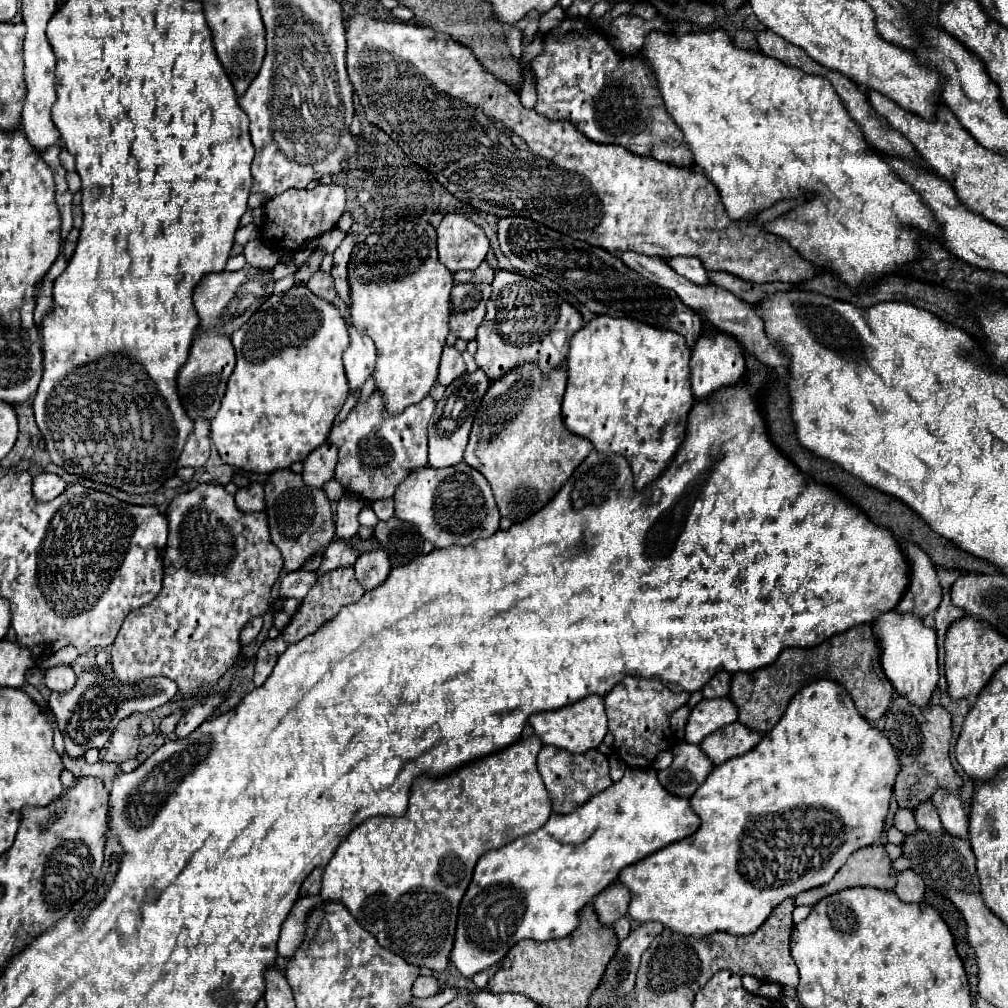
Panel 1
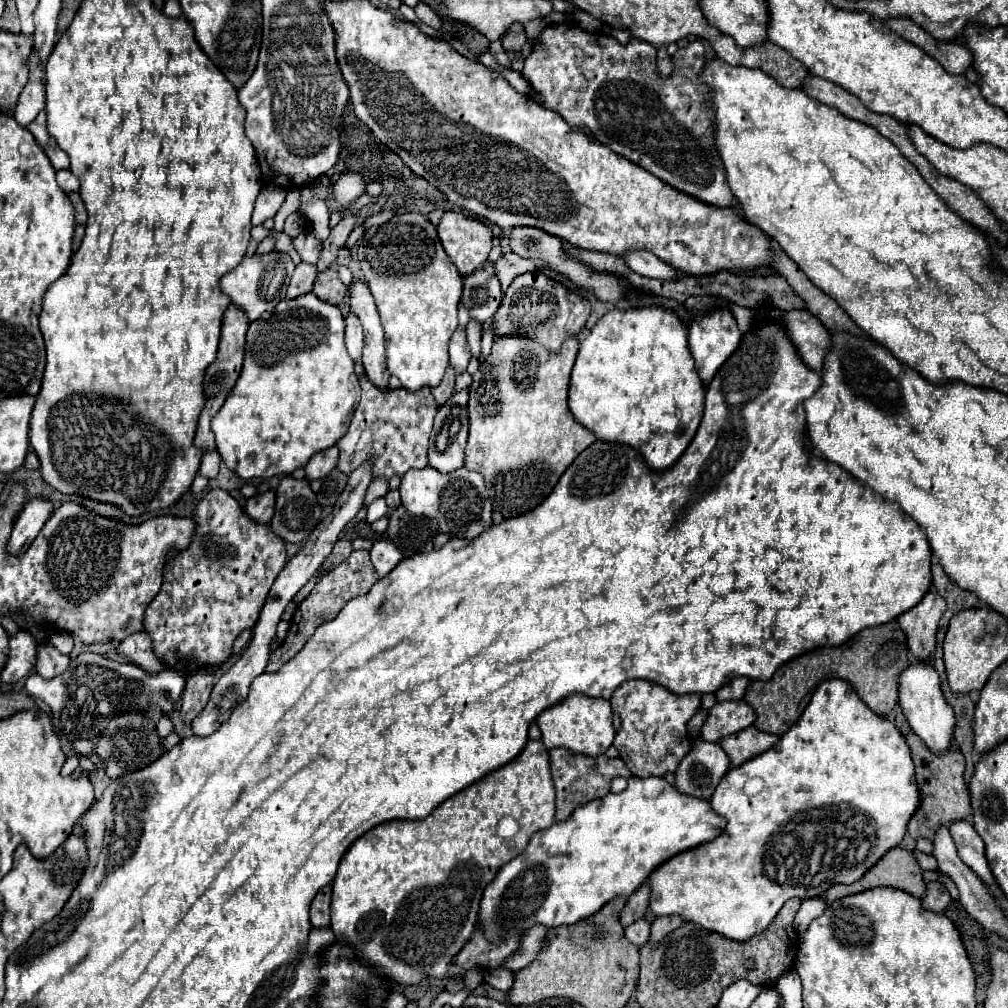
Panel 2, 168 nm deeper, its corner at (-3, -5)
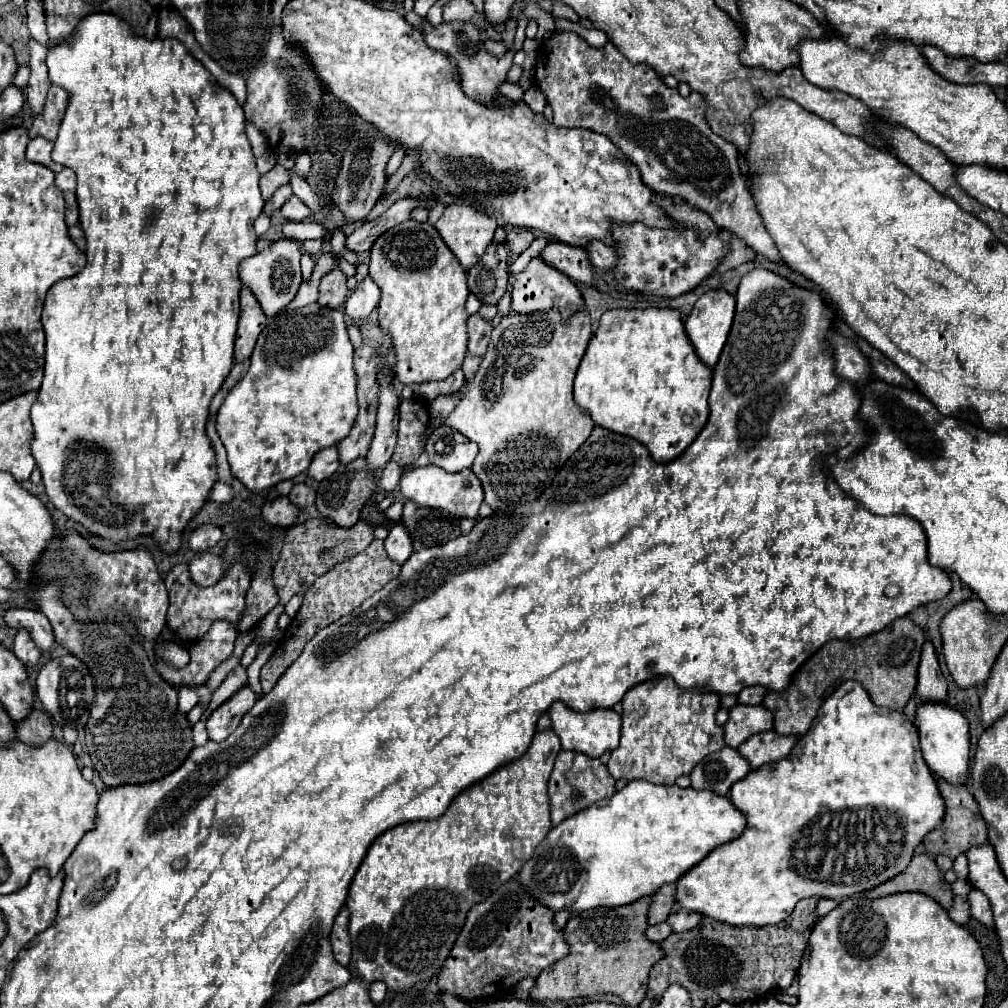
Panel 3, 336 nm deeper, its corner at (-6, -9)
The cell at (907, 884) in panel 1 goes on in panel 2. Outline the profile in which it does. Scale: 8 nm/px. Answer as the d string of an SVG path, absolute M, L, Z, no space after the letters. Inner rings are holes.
M930 883L930 889L928 889L928 897L922 899L922 905L934 913L944 913L946 907L950 905L950 893L946 891L944 885L940 883Z

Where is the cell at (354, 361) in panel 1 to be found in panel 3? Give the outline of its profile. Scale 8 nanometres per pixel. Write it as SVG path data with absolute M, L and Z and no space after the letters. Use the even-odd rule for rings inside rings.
M365 277L359 283L359 287L349 295L345 303L345 315L353 317L355 325L359 325L371 315L377 303L379 303L379 287L373 283L373 279Z

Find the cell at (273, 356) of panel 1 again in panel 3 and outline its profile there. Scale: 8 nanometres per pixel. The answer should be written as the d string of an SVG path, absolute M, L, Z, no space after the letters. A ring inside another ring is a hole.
M309 305L269 319L257 339L247 375L231 389L217 413L217 433L227 449L231 473L249 491L263 491L269 485L303 473L317 451L345 439L357 419L357 411L353 345L345 325L345 313L341 309Z

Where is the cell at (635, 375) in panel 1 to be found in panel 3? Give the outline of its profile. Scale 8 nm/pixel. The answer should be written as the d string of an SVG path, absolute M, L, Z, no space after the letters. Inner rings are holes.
M611 309L605 311L583 361L577 369L573 384L573 395L581 411L589 413L595 425L617 431L643 443L657 463L677 459L699 435L709 419L709 389L711 369L699 363L677 309Z

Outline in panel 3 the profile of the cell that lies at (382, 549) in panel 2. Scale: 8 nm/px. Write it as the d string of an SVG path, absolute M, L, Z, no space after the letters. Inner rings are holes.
M403 525L391 527L391 531L385 539L385 551L387 551L389 559L399 563L399 565L403 565L409 559L409 555L413 553L413 547L411 547L411 539L409 539Z

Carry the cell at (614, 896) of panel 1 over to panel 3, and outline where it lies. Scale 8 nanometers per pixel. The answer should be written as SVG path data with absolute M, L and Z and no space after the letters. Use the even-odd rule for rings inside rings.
M663 885L661 889L657 889L653 895L651 895L651 907L649 907L649 913L647 913L647 921L649 925L657 925L661 921L665 921L671 913L671 907L673 907L673 893L675 893L675 885Z

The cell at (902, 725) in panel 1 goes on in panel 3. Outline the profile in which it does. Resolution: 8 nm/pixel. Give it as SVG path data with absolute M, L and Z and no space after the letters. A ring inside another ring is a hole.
M937 777L937 787L945 801L945 817L943 817L943 823L935 831L929 831L925 835L923 845L931 855L947 855L947 857L955 859L957 855L965 853L971 845L981 845L987 841L987 825L979 813L979 805L975 803L971 789L965 783L953 785L949 781Z

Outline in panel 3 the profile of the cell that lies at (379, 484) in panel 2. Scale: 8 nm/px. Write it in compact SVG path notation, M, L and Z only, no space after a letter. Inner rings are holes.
M389 461L385 465L385 469L381 471L381 479L379 479L379 485L383 491L393 491L397 485L399 485L399 475L401 475L401 465Z

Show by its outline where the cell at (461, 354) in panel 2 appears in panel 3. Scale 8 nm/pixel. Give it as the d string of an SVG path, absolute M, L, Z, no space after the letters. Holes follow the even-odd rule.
M479 313L471 315L467 321L467 333L469 333L469 343L467 343L467 353L481 357L487 349L489 337L491 337L491 321L485 321L479 317Z

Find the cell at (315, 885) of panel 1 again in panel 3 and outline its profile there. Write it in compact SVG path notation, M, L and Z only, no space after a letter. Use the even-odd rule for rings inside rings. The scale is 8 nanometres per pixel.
M341 907L331 929L331 937L329 937L335 959L345 967L349 965L349 959L351 959L351 939L347 933L347 921L349 921L349 911L347 907Z

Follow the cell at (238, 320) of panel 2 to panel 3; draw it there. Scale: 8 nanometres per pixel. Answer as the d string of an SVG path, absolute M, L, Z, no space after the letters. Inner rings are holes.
M243 287L241 289L241 315L239 315L239 327L237 327L237 337L235 337L235 363L245 363L251 357L255 341L265 325L267 325L265 313L261 311L253 293L247 287Z

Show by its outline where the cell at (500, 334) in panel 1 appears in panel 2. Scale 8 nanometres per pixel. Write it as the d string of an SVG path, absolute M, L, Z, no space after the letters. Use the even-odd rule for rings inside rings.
M524 273L518 275L506 289L502 305L496 311L492 323L496 335L510 335L510 333L528 335L544 343L544 347L558 351L568 337L576 337L580 333L580 329L586 325L588 315L590 313L584 297L578 297L576 293L568 291L562 283L546 277L544 273Z

